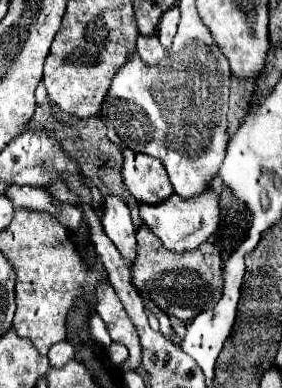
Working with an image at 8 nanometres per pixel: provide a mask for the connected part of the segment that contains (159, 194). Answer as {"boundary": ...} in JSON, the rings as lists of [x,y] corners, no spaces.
{"boundary":[[[129,149],[123,151],[123,157],[123,181],[139,203],[155,205],[173,195],[173,185],[161,161]]]}

